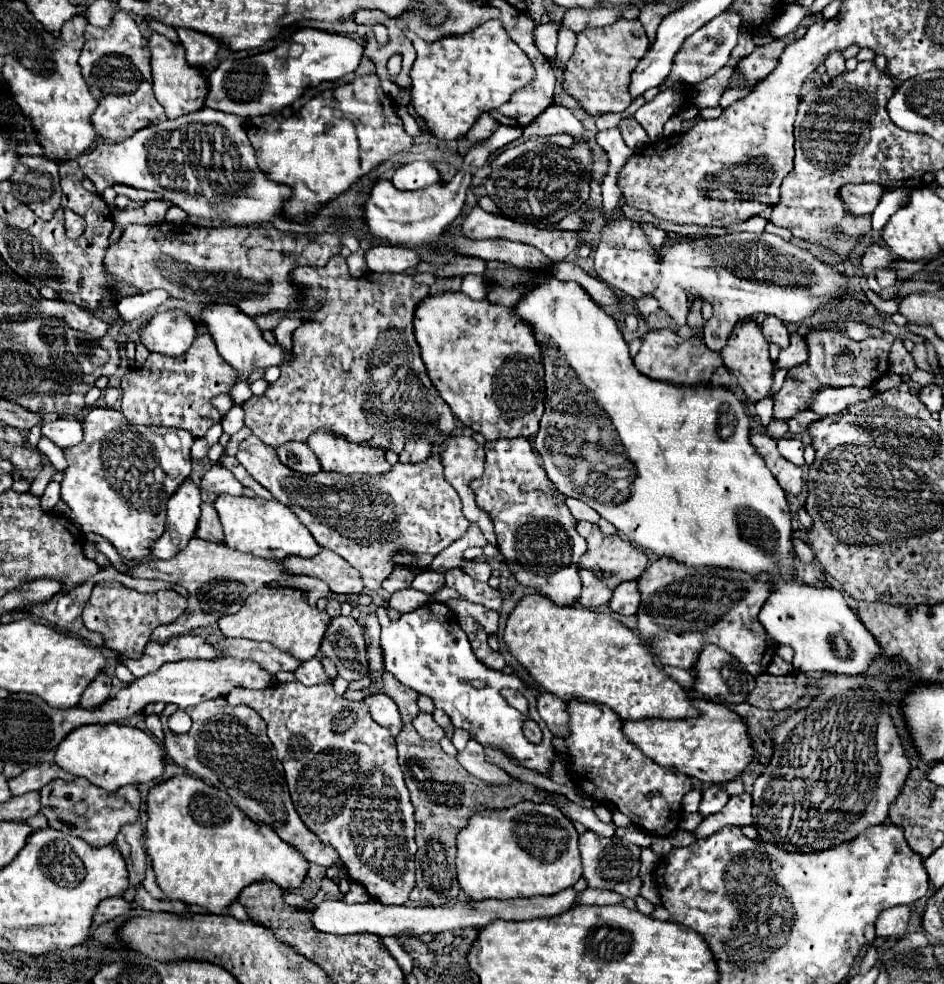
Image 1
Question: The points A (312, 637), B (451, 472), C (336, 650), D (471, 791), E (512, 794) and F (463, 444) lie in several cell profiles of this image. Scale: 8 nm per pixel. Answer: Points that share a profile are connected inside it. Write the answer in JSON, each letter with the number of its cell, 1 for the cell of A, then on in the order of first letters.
{"A":1,"B":2,"C":3,"D":4,"E":4,"F":2}

